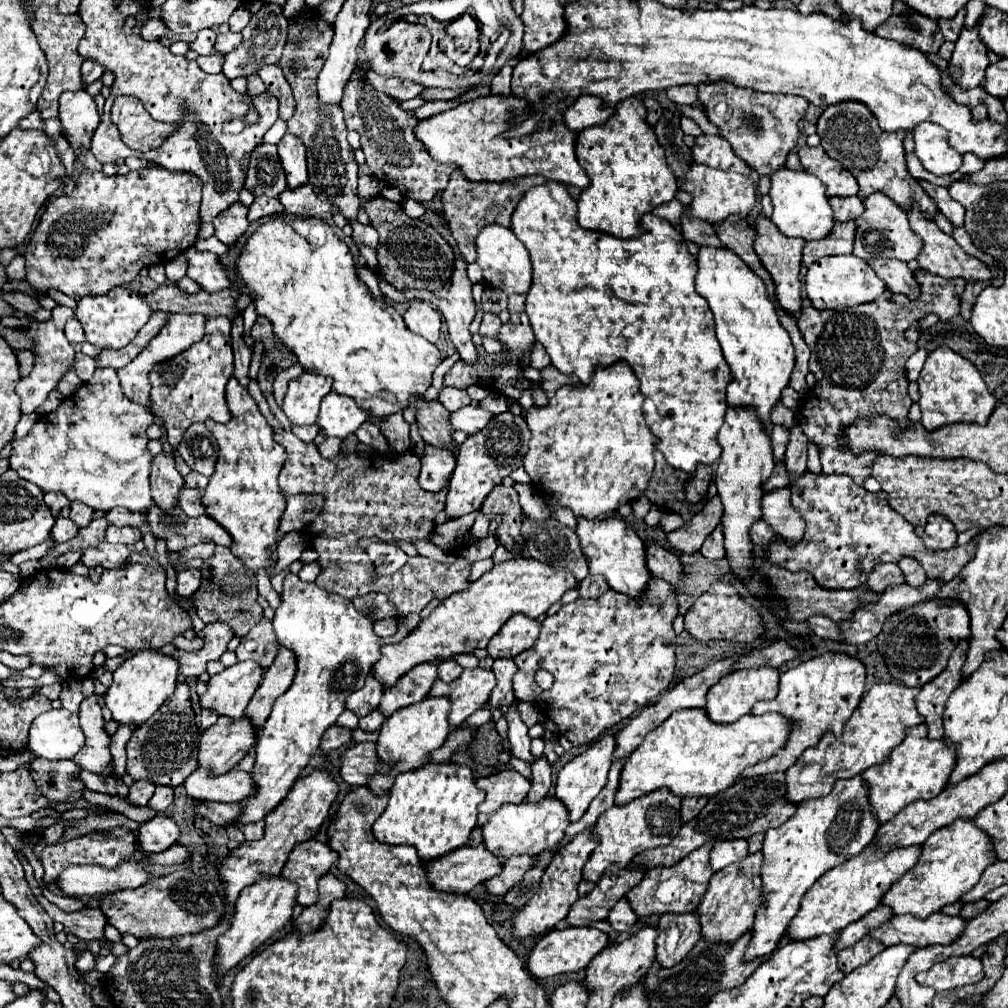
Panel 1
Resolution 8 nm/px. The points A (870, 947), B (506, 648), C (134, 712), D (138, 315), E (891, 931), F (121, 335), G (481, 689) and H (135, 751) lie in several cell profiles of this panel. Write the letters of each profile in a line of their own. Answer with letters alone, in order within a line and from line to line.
A
B
C
D F
E
G
H

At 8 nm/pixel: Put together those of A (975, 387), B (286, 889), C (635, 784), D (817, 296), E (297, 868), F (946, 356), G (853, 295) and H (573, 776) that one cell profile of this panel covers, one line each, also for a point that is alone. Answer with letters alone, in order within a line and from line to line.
A F
B
C
D G
E
H

